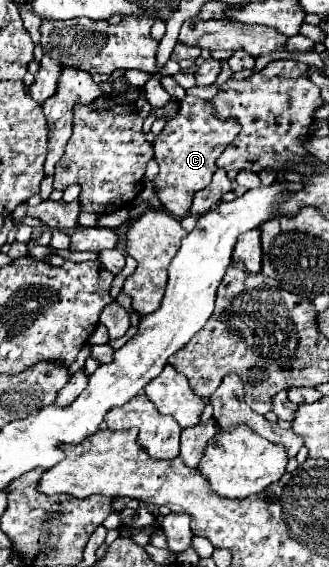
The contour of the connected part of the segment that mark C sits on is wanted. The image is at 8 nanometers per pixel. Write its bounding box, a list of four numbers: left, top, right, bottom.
[154,95,240,218]

